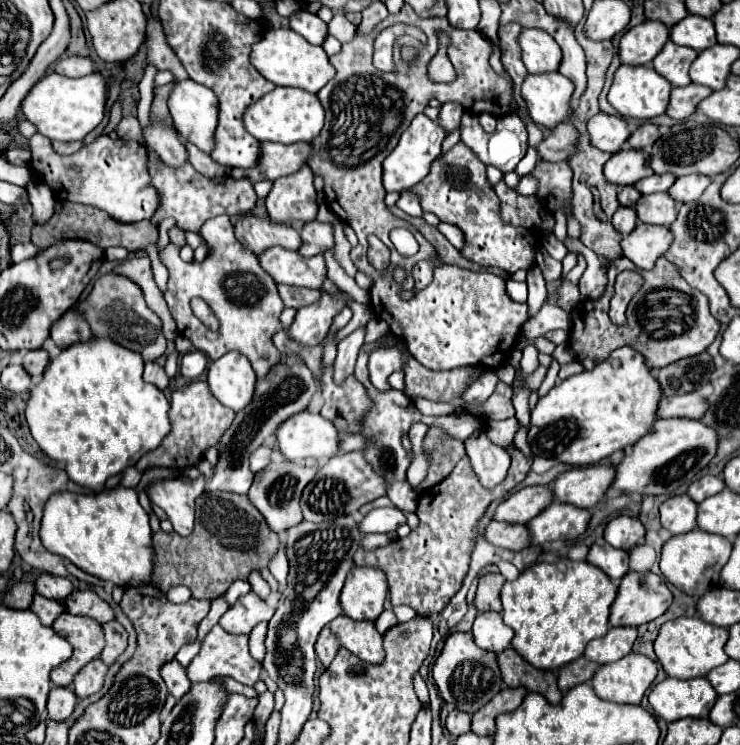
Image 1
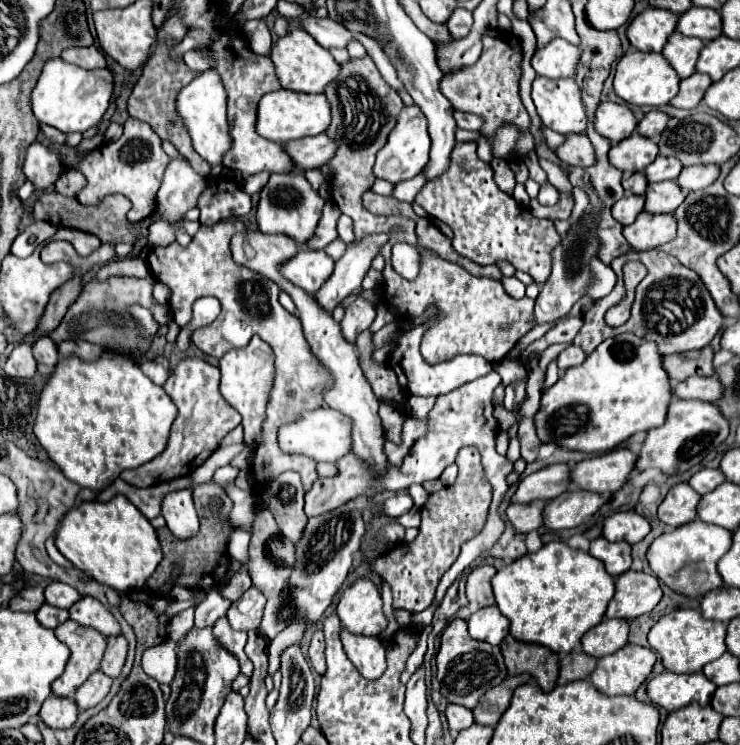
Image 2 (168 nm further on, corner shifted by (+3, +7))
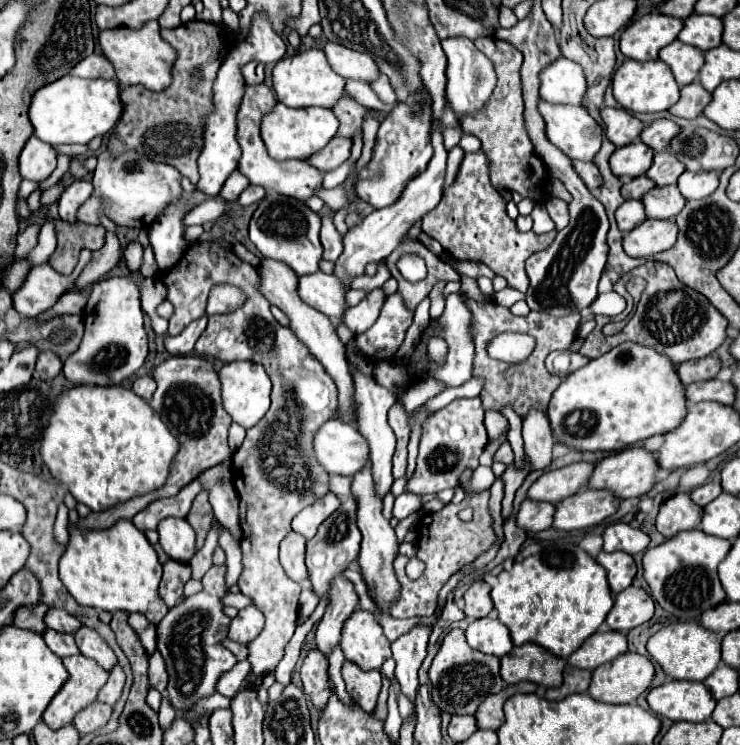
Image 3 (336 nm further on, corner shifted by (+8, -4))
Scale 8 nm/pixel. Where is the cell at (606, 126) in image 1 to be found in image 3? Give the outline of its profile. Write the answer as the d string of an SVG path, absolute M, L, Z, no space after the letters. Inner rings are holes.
M601 109L601 119L605 123L605 135L615 147L629 145L639 139L639 133L643 131L643 123L635 119L625 109Z

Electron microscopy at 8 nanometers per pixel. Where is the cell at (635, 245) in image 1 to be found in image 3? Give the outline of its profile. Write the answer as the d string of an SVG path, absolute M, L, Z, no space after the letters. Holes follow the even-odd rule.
M647 219L643 225L623 235L623 249L629 257L651 257L675 245L677 223Z

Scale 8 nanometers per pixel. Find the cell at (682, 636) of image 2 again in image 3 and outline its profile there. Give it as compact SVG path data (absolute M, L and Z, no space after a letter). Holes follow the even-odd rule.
M679 621L679 623L665 625L653 637L649 637L647 651L663 667L665 675L669 675L671 679L677 679L677 681L681 681L681 679L703 681L721 663L719 635L701 627L699 623L693 623L693 621Z

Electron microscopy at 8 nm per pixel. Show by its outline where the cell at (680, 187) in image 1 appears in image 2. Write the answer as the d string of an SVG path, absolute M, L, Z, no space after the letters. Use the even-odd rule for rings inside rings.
M686 166L682 168L680 176L678 176L678 184L682 188L682 192L694 192L694 190L702 190L706 186L710 186L720 174L720 166Z

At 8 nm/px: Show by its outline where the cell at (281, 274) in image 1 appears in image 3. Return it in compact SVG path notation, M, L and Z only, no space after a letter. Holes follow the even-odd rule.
M323 271L299 277L297 293L313 309L325 313L331 319L343 317L345 311L345 287L335 275Z

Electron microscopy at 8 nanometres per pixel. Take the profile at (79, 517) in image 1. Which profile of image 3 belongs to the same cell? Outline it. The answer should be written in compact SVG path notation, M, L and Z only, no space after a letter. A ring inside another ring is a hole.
M69 511L69 521L75 525L69 543L59 561L59 575L67 591L79 605L101 611L125 609L127 613L145 613L149 623L157 625L167 615L167 605L161 601L157 587L161 581L161 563L155 549L129 519L119 519L109 529L79 529L77 511Z

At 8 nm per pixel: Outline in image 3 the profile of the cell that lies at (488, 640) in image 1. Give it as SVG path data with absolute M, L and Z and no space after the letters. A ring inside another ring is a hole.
M481 617L481 619L475 619L473 623L469 623L465 635L467 635L467 643L473 649L479 649L489 655L503 657L513 649L509 629L491 617Z

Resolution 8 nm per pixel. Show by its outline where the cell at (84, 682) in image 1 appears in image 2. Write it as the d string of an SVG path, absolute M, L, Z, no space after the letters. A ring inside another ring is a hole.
M94 672L78 690L76 690L76 704L78 708L82 710L88 710L88 708L94 708L96 704L100 704L104 700L104 696L110 692L110 686L112 686L112 678L110 676L104 676L104 672Z

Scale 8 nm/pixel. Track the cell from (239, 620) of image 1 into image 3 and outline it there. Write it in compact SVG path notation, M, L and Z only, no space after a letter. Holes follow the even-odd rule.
M249 605L245 609L241 609L237 613L235 619L231 619L231 625L229 625L229 639L231 641L239 641L239 643L249 643L253 641L261 629L263 629L263 613L255 607L255 605Z

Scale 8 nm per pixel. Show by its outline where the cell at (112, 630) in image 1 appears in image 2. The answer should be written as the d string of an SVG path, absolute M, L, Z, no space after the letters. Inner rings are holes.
M124 636L110 638L100 670L110 678L118 678L120 672L122 672L124 662L126 662L126 650L128 650L128 642L124 640Z

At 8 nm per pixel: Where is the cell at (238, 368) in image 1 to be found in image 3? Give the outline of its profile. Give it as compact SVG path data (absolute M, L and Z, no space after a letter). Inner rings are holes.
M235 361L229 365L223 365L219 371L221 379L221 397L223 397L223 409L233 417L235 423L249 429L255 427L263 415L269 409L269 395L271 395L271 381L259 363L251 361Z

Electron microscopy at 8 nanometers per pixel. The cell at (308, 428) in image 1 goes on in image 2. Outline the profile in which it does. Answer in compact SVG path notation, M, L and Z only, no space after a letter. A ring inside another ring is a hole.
M322 406L312 412L302 412L298 422L282 426L278 432L278 442L284 452L308 454L318 462L336 462L340 456L346 456L352 450L352 420L328 406Z

